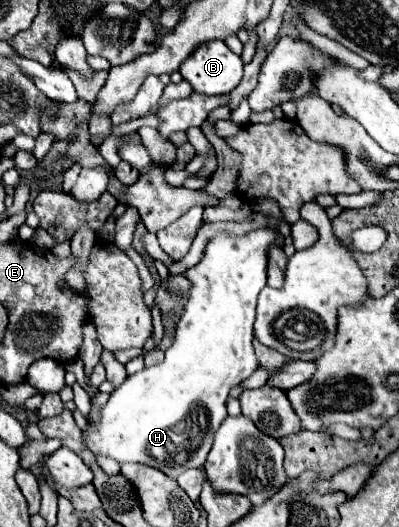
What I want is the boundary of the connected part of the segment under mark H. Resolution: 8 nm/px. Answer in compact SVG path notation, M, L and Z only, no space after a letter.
M265 228L253 230L241 238L219 234L207 244L203 260L187 270L187 278L191 280L193 288L185 304L185 312L177 324L175 342L165 352L163 364L127 376L127 380L113 390L107 404L101 408L99 420L89 422L89 426L83 430L85 446L95 456L109 456L119 464L147 464L161 470L169 478L177 478L187 468L203 466L211 450L213 436L227 416L225 400L229 396L229 390L241 380L249 378L259 366L251 344L255 306L257 296L267 282L267 252L275 244L275 240L277 232Z

